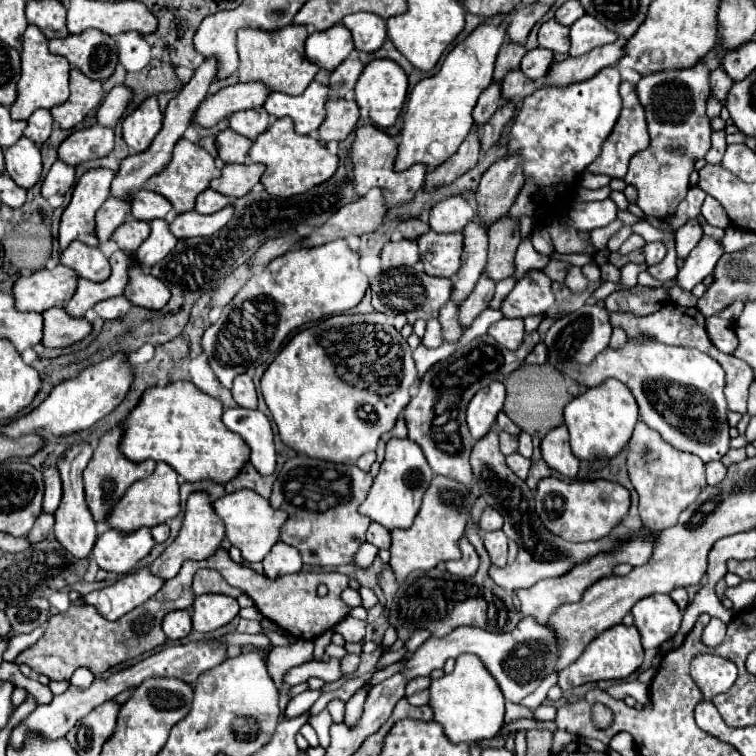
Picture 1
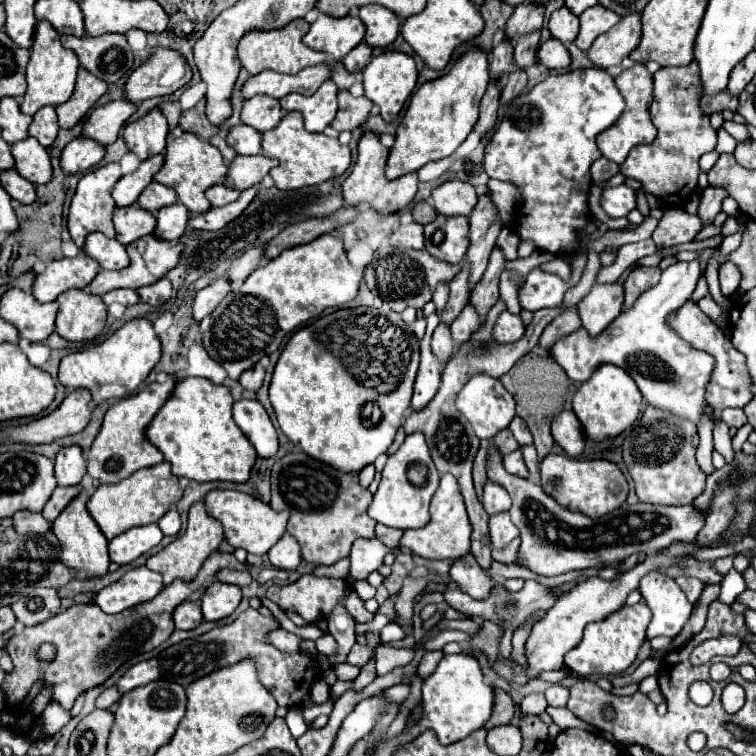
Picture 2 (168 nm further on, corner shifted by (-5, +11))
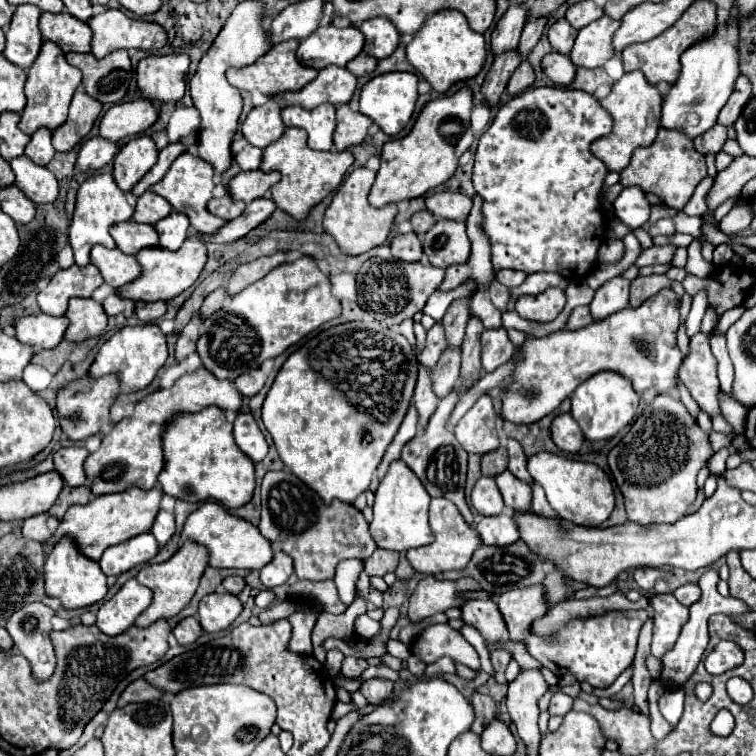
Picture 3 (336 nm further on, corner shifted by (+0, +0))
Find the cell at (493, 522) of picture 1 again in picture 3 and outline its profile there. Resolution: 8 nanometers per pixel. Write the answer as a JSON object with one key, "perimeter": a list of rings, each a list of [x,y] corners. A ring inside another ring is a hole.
{"perimeter":[[[480,477],[478,479],[478,483],[472,489],[470,501],[472,501],[472,507],[480,515],[498,515],[504,511],[504,501],[502,501],[500,489],[496,487],[492,477]]]}

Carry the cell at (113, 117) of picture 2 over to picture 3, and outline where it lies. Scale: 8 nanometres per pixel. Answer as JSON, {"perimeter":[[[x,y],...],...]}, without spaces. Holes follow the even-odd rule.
{"perimeter":[[[148,99],[114,105],[100,121],[100,135],[112,141],[120,141],[130,135],[140,135],[156,123],[158,113],[160,109],[156,107],[156,103]]]}

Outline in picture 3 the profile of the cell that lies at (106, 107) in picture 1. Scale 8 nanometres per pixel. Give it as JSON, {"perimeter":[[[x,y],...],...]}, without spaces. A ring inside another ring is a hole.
{"perimeter":[[[164,55],[164,57],[146,57],[138,63],[136,77],[138,87],[144,93],[146,99],[154,99],[156,103],[168,103],[168,101],[180,101],[186,91],[186,75],[190,69],[190,57],[188,55]]]}

